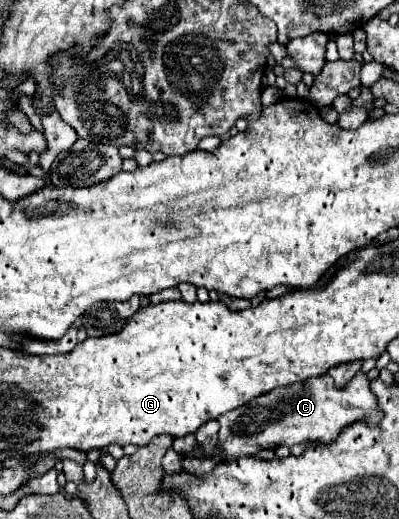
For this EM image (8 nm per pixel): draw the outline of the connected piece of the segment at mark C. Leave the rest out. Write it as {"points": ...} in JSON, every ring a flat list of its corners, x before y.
{"points":[[357,372,345,388,337,388,329,374,307,378,299,384,289,384,275,388,267,394,257,396,249,406,239,406,223,416,219,440,223,446,223,458,237,460,243,456,253,456,263,448,277,448,281,444,295,446,301,442,311,444,331,444,337,436,355,422,365,422,367,426,379,424,383,412,377,406,377,398,369,388,369,378,363,372]]}

